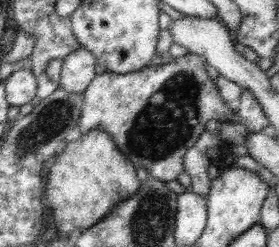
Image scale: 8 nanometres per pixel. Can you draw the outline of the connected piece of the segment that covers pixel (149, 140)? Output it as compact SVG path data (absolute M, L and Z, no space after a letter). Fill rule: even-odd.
M188 53L185 56L174 58L167 64L152 66L150 63L142 70L116 74L103 70L100 76L92 79L90 86L84 91L85 106L83 119L80 124L80 132L88 135L91 131L107 132L107 136L115 142L119 152L135 167L146 168L150 177L166 183L180 179L183 173L184 154L191 148L206 130L206 124L210 120L221 123L234 121L235 110L230 109L228 104L222 100L214 80L210 79L206 59L203 56Z

